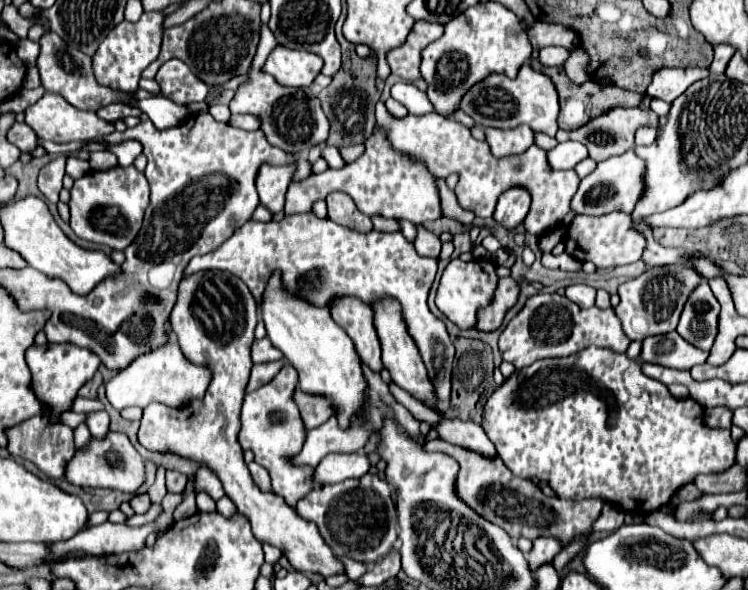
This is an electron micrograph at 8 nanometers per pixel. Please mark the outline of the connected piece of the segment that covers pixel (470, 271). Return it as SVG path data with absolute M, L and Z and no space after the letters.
M451 259L449 265L445 267L439 289L437 289L435 303L439 311L453 321L461 329L471 329L477 325L477 313L491 305L493 295L497 291L497 265L489 259L475 259L475 261L461 261L461 259Z

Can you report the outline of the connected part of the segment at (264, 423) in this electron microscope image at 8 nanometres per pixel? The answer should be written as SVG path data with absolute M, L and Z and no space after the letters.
M285 363L285 367L275 375L273 381L265 383L261 389L255 389L245 395L241 409L241 431L239 445L241 449L251 449L255 453L255 461L263 465L273 481L273 493L281 495L291 507L313 489L311 475L313 467L293 467L287 463L287 457L297 453L305 439L305 429L301 425L301 415L297 413L297 405L293 405L293 389L297 381L297 371Z

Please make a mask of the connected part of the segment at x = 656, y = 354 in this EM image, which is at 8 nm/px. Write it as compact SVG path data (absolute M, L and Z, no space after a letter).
M677 331L645 337L641 347L643 363L657 363L671 369L691 369L697 363L707 361L707 353L689 345Z

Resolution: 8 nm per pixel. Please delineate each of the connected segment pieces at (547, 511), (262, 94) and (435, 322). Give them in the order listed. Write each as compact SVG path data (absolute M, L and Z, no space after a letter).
M443 439L427 441L425 449L447 453L461 465L461 473L457 477L457 493L461 493L461 499L487 521L503 527L513 539L561 537L563 545L567 545L575 535L587 531L601 513L603 501L599 501L599 499L565 501L559 497L543 495L541 489L533 481L513 477L513 473L509 473L509 469L505 469L505 465L499 457L483 457L475 451L463 449L459 445L451 445Z
M263 25L261 27L261 41L257 47L257 55L253 59L251 71L247 75L247 81L241 83L239 89L235 91L235 97L229 103L229 109L231 109L231 113L259 115L261 117L261 129L267 135L271 145L285 149L289 153L297 153L297 155L307 153L309 147L325 143L325 137L329 131L329 121L327 121L327 117L319 105L319 99L315 99L309 89L289 89L289 87L277 85L277 81L273 81L273 77L263 73L265 57L275 47L277 47L277 39L269 31L269 27Z
M313 213L285 215L281 221L269 223L249 221L219 249L193 257L185 267L183 277L205 269L225 269L237 275L253 293L257 307L261 305L267 281L275 271L281 271L281 283L287 293L317 307L329 307L335 297L355 297L371 307L381 299L397 299L407 331L419 347L429 377L435 381L437 397L449 401L455 347L443 321L427 307L427 293L437 273L437 259L417 255L413 243L409 243L403 233L383 233L375 229L359 233L337 225L329 217L319 219Z

